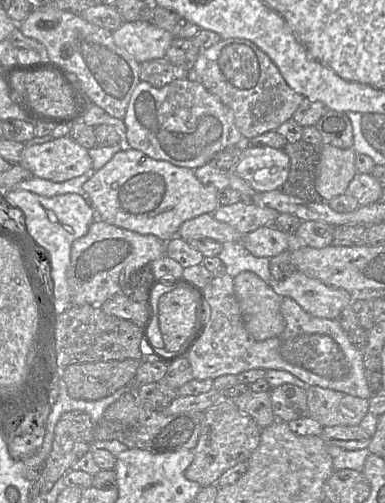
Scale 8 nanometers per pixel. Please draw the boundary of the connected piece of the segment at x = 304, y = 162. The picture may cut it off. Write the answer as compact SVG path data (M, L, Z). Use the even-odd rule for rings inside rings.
M299 140L286 143L283 150L289 156L290 170L287 180L279 190L288 196L305 201L324 201L316 189L322 144L310 144Z

